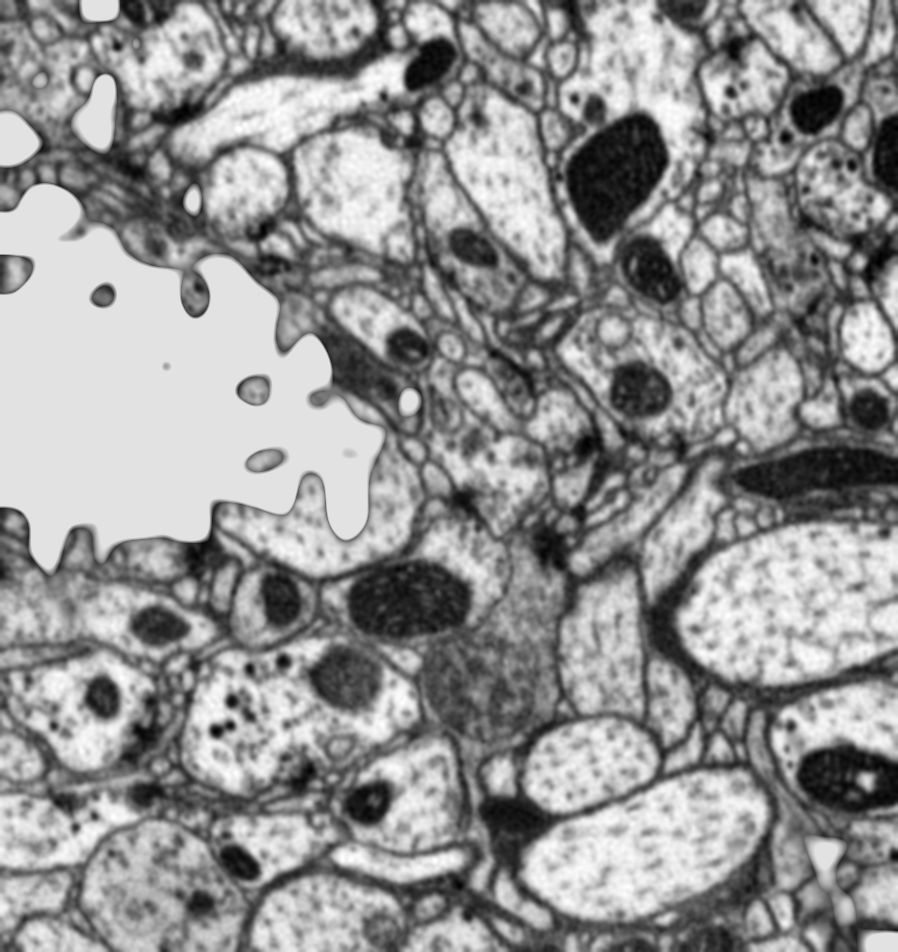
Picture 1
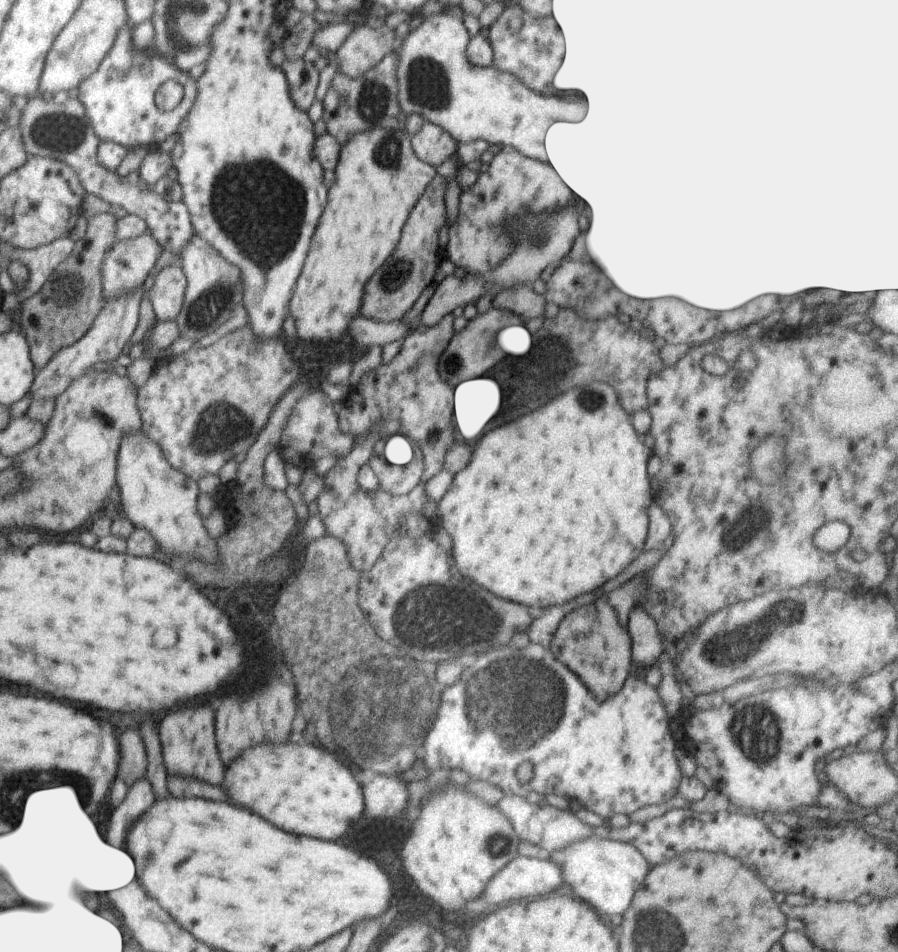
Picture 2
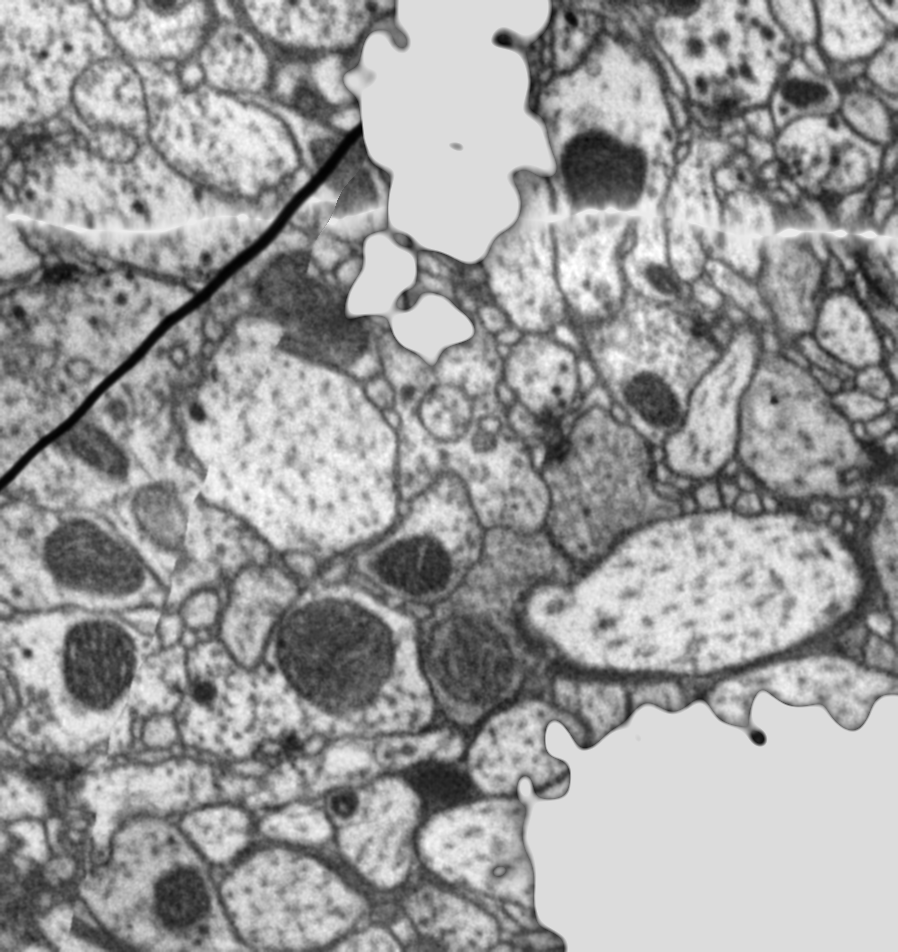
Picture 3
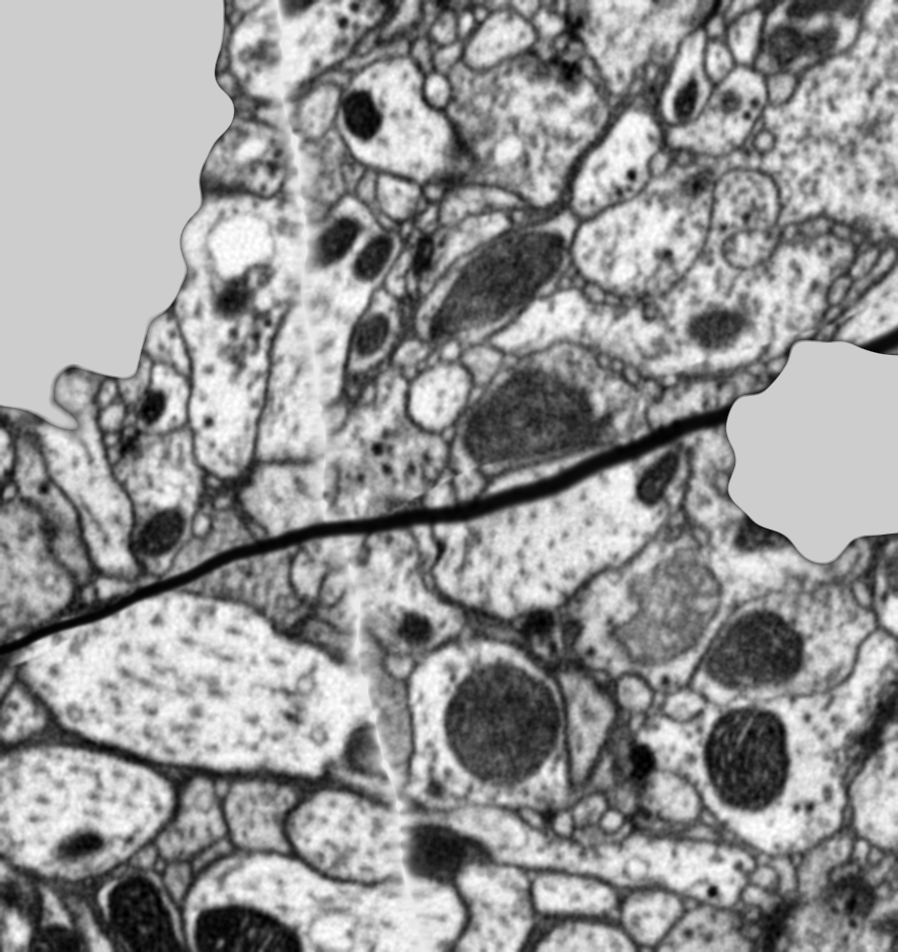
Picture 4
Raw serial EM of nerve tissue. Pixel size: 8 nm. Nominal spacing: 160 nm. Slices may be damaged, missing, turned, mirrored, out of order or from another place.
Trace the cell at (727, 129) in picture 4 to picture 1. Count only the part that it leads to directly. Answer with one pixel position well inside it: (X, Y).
(149, 66)

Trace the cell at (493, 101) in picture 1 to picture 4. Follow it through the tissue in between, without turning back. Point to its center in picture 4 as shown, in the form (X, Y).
(347, 258)

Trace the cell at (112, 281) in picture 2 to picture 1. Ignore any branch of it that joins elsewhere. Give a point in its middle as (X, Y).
(722, 232)

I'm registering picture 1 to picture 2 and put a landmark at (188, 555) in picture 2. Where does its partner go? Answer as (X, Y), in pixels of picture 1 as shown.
(675, 535)

